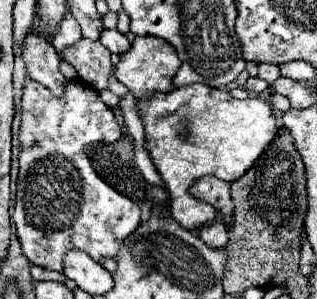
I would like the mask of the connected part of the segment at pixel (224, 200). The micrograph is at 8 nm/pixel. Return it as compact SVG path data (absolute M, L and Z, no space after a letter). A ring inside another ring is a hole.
M202 177L200 181L192 183L194 195L198 199L208 201L214 207L226 207L226 215L232 215L232 199L230 199L230 185L216 177Z

